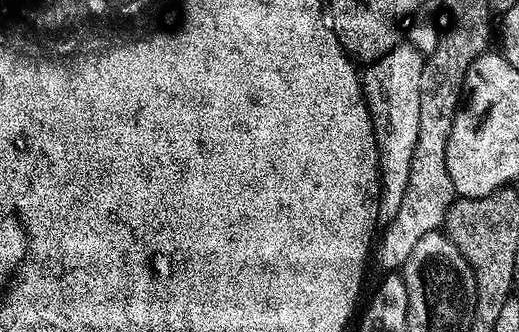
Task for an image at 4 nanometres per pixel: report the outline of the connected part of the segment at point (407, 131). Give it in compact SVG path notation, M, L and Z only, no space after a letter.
M407 43L397 45L387 57L381 57L373 62L362 75L364 98L370 111L372 126L375 129L375 139L379 151L380 167L380 199L377 224L386 227L396 217L404 205L405 191L411 176L411 161L415 153L420 126L420 107L422 88L426 77L426 57Z

